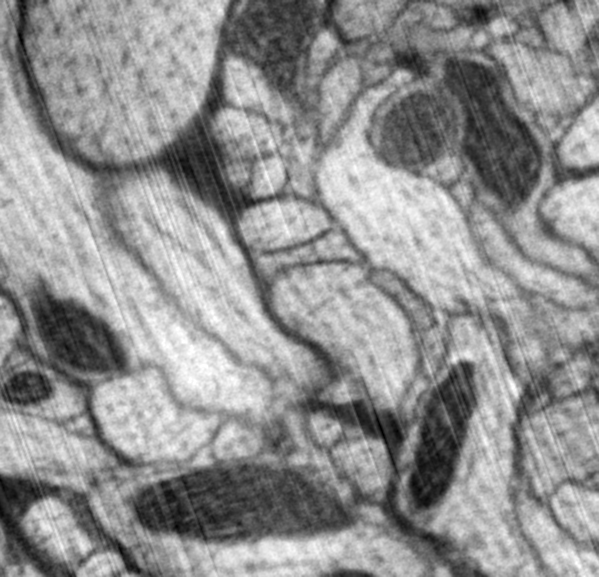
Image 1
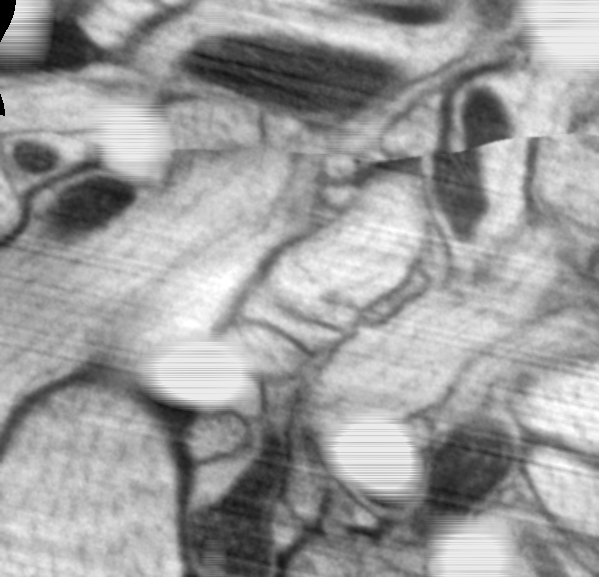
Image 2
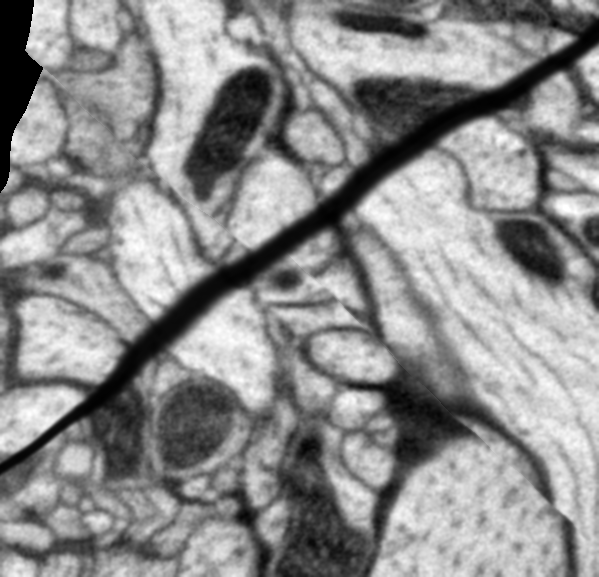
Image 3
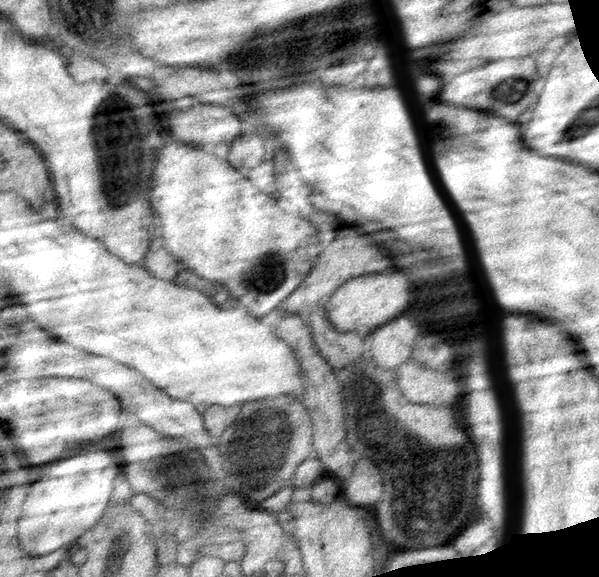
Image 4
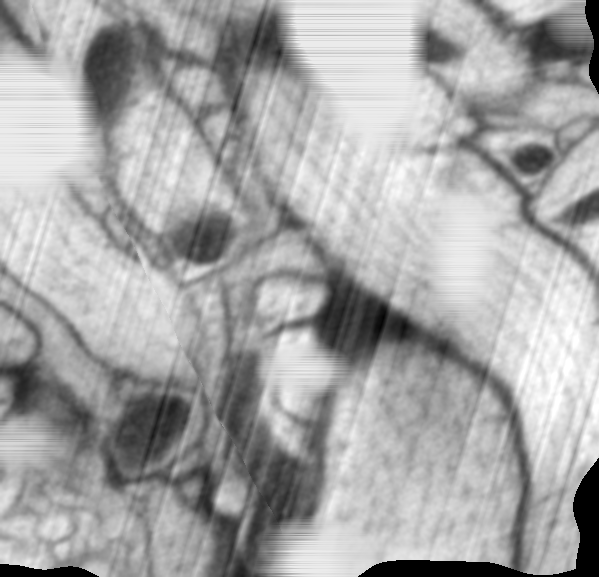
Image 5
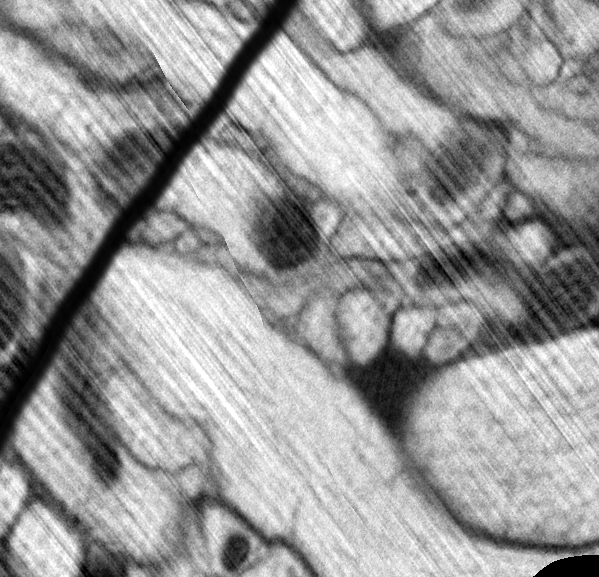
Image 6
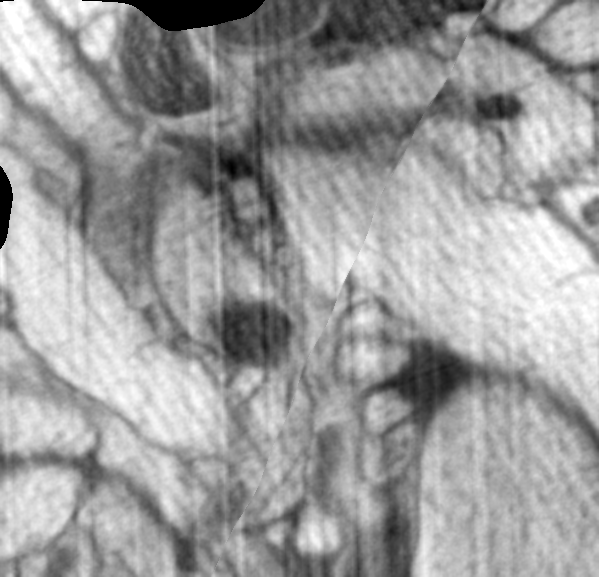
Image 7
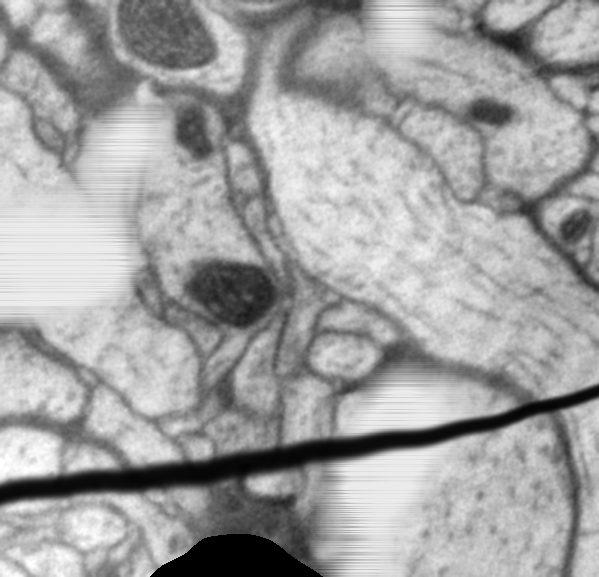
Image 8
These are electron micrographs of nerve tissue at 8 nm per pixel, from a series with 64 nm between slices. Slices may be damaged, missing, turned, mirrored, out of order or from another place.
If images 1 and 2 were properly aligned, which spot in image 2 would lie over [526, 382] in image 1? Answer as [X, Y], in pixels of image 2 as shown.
[530, 232]

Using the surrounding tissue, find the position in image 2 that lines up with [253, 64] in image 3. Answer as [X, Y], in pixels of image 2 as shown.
[490, 86]

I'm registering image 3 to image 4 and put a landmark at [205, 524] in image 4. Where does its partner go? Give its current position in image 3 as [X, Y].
[116, 475]

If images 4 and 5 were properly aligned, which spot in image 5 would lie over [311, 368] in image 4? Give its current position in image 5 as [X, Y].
[214, 347]

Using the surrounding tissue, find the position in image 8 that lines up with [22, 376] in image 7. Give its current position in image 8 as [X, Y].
[9, 337]

